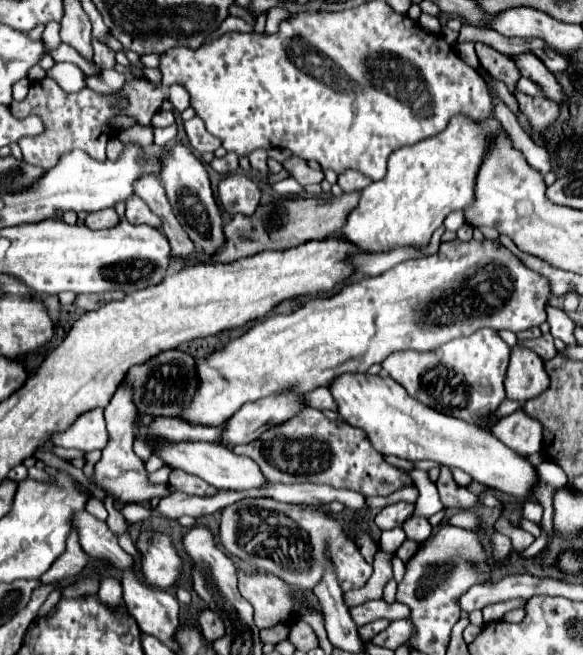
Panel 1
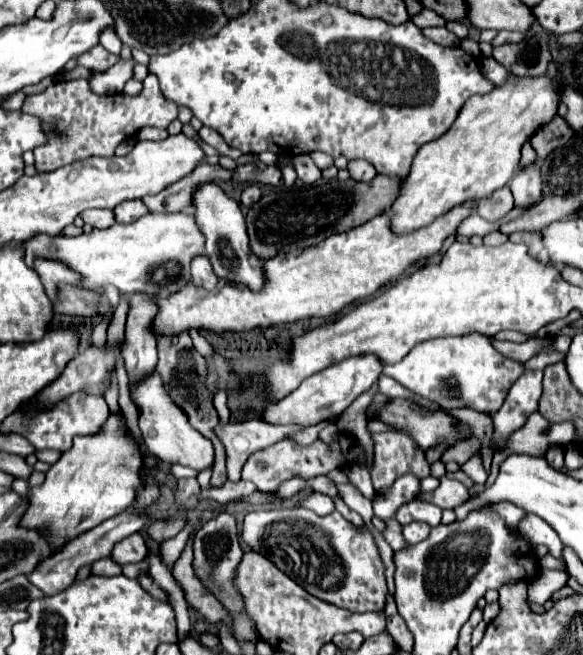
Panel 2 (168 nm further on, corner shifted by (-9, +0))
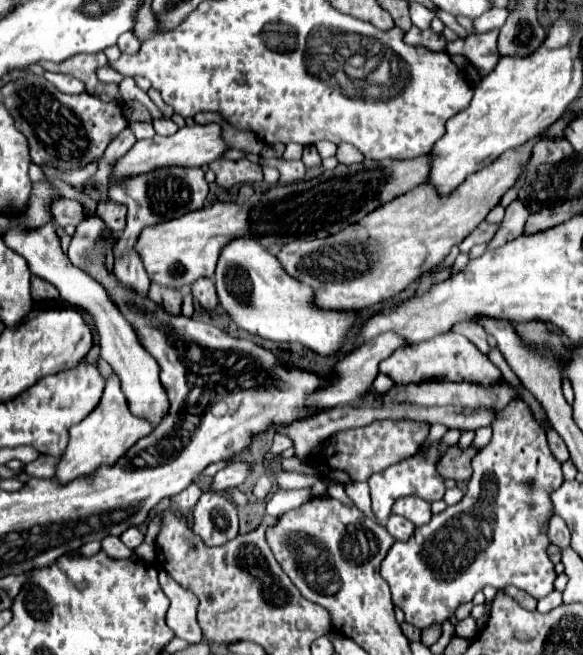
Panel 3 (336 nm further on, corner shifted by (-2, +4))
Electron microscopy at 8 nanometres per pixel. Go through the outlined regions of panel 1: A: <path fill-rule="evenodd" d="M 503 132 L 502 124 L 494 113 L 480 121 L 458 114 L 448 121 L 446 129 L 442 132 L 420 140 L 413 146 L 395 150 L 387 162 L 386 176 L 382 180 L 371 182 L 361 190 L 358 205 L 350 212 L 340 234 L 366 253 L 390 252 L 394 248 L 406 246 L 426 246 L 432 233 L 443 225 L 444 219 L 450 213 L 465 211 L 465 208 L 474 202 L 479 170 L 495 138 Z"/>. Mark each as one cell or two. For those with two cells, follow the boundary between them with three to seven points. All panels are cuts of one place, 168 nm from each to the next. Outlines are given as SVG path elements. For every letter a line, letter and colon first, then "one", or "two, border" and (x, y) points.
A: one

